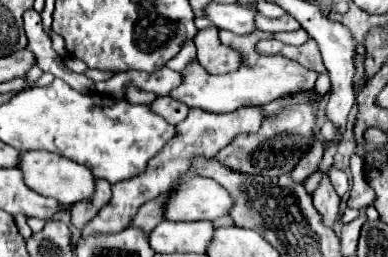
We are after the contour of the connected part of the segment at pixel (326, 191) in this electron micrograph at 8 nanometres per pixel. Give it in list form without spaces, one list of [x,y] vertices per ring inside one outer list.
[[[323,176],[319,188],[315,190],[313,194],[313,204],[317,208],[317,212],[321,214],[321,220],[327,228],[333,228],[335,222],[339,220],[341,212],[339,212],[339,204],[341,204],[341,198],[337,196],[337,192],[333,190],[333,186],[329,184],[327,176]]]

